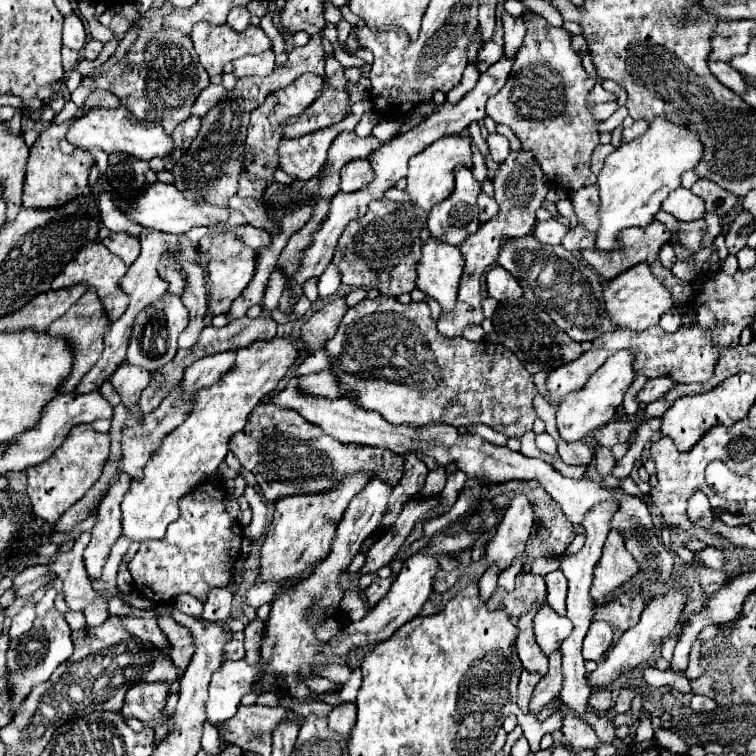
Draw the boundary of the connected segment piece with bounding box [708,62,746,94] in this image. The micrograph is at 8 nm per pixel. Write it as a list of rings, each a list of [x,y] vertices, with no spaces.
[[[708,62],[708,66],[710,66],[710,72],[712,72],[724,86],[728,86],[732,92],[740,94],[740,92],[746,90],[746,82],[744,82],[742,74],[736,72],[734,68],[730,68],[728,64],[724,64],[724,62]]]

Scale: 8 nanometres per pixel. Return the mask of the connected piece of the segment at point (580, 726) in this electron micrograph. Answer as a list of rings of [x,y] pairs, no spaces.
[[[566,716],[564,718],[564,726],[562,732],[566,736],[566,742],[574,748],[574,750],[596,750],[598,748],[598,736],[594,734],[592,726],[580,722],[574,716]]]

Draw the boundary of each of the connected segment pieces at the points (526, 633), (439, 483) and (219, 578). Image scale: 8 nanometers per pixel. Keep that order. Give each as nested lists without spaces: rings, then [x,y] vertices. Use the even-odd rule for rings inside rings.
[[[538,608],[528,610],[526,614],[520,616],[520,622],[518,622],[518,640],[516,642],[518,642],[518,654],[520,654],[520,660],[522,660],[524,668],[528,672],[536,672],[536,674],[544,676],[549,664],[548,657],[542,654],[540,646],[534,640],[532,618],[534,618],[536,612],[538,612]]]
[[[436,468],[428,474],[426,478],[426,486],[422,492],[418,492],[416,498],[426,498],[426,496],[434,496],[434,494],[440,494],[442,488],[444,488],[444,480],[446,480],[446,470],[444,468]]]
[[[200,484],[198,490],[186,494],[180,500],[180,518],[168,526],[166,536],[162,540],[146,540],[140,544],[134,558],[128,562],[128,570],[132,574],[136,590],[154,604],[162,604],[162,600],[172,600],[178,594],[190,594],[200,602],[206,602],[206,594],[212,586],[226,586],[230,582],[230,570],[238,560],[242,538],[244,534],[240,524],[232,520],[224,508],[224,490],[220,486]]]

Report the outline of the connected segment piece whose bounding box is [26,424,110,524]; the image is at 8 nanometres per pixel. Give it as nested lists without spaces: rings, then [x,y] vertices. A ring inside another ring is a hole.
[[[80,424],[70,430],[64,444],[50,458],[52,462],[48,462],[48,466],[30,466],[26,472],[28,472],[28,496],[34,514],[50,524],[56,524],[60,516],[74,502],[78,502],[100,478],[102,466],[108,458],[108,446],[110,446],[108,434],[92,430],[90,424]]]

